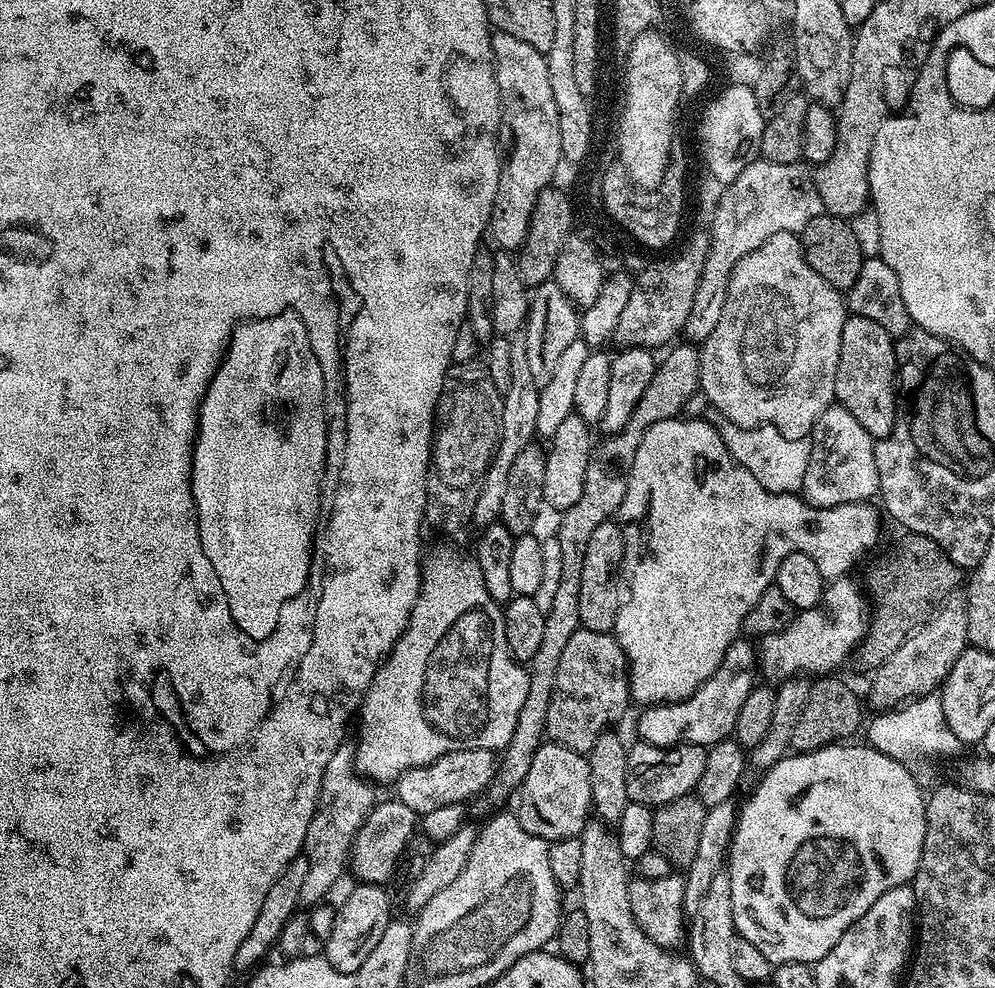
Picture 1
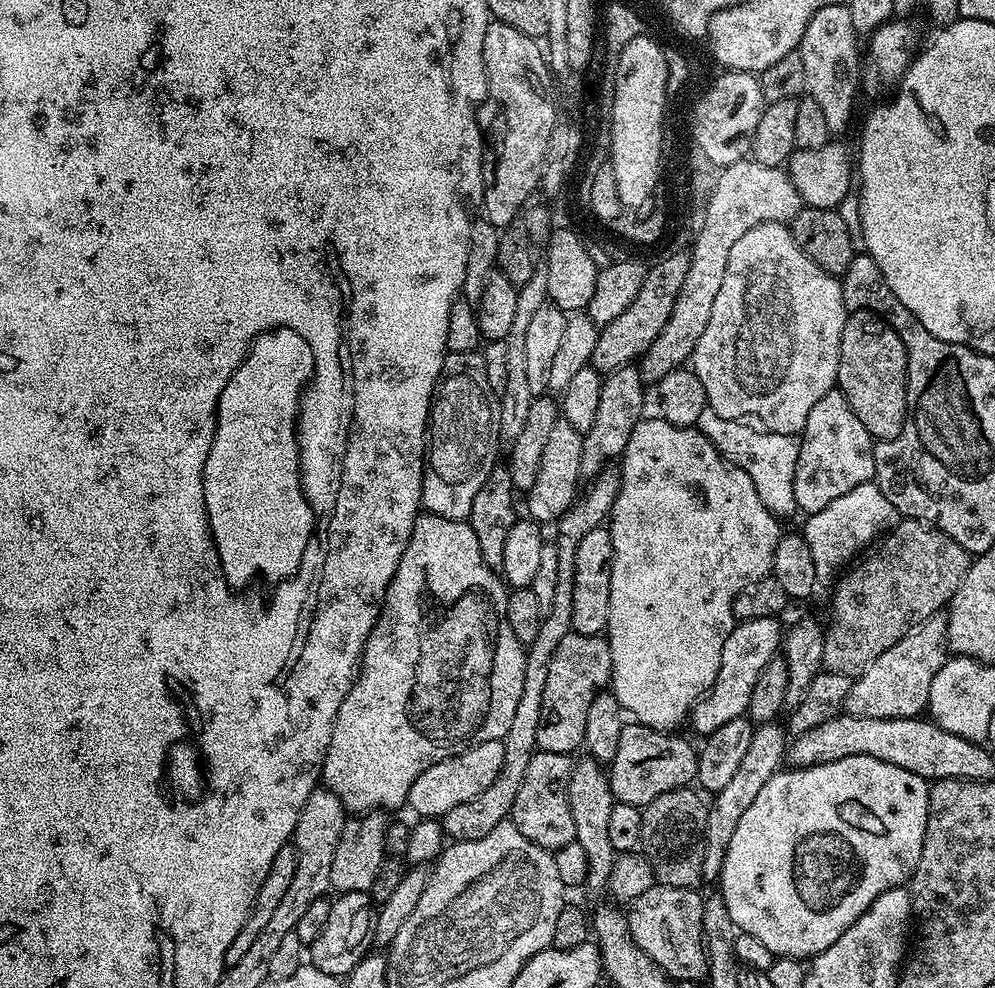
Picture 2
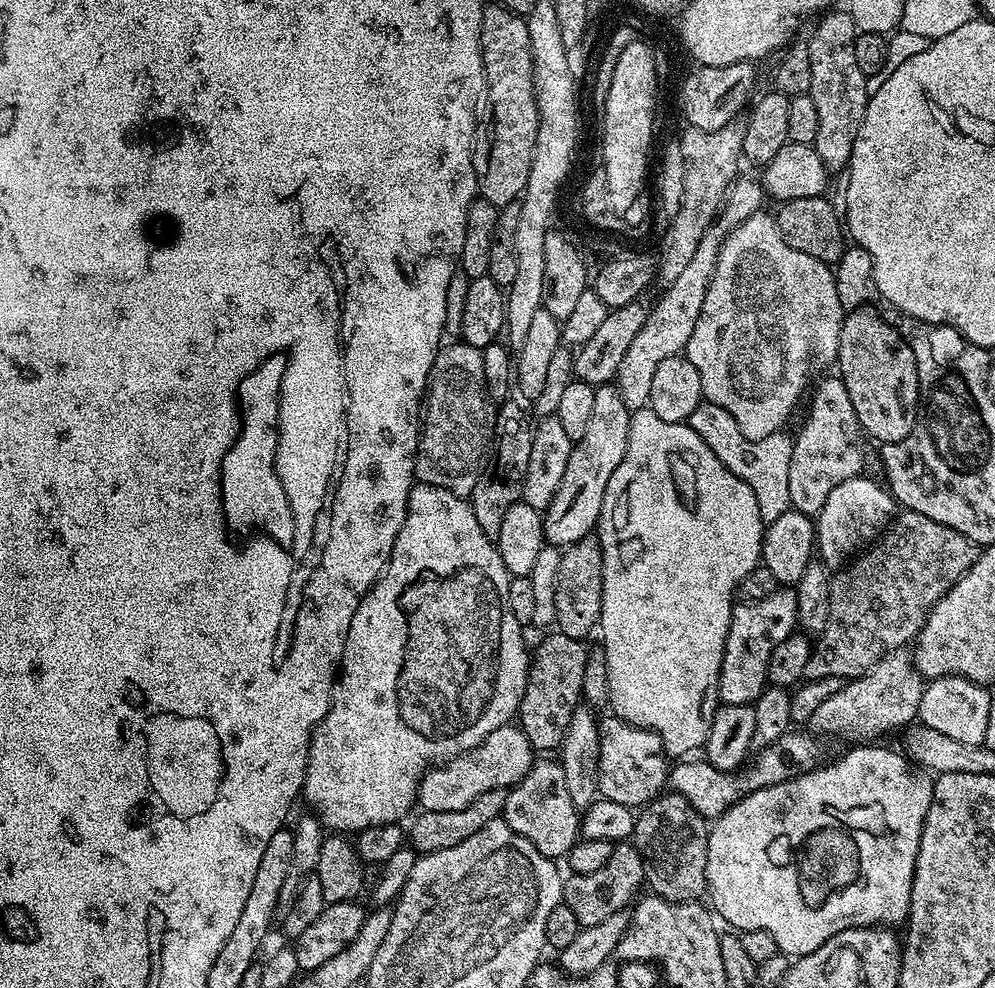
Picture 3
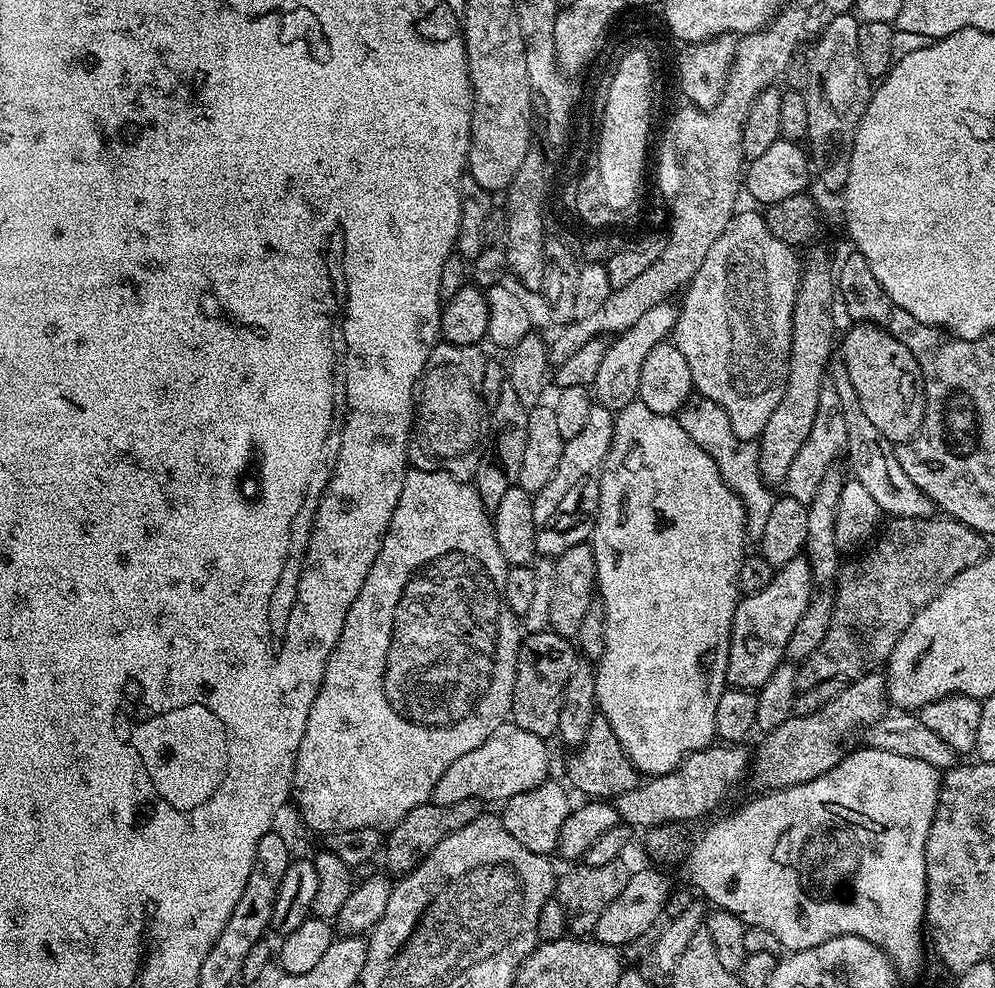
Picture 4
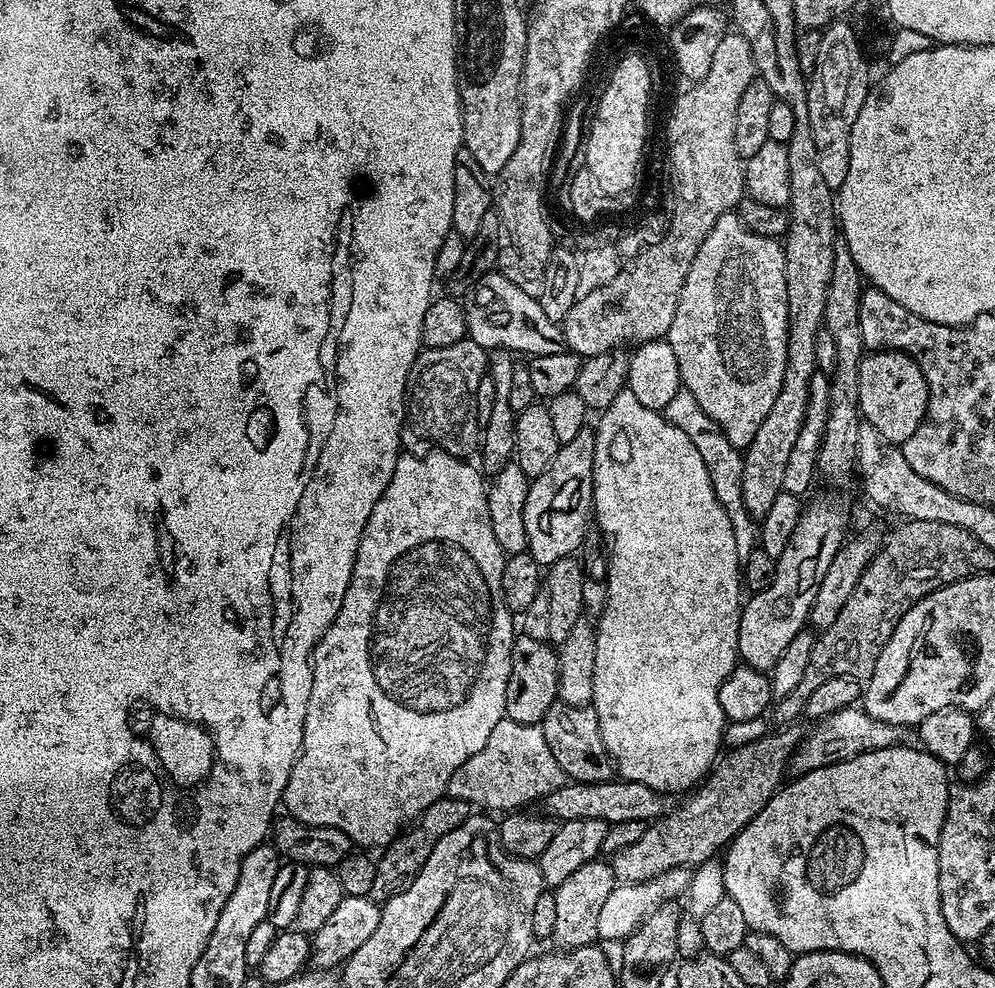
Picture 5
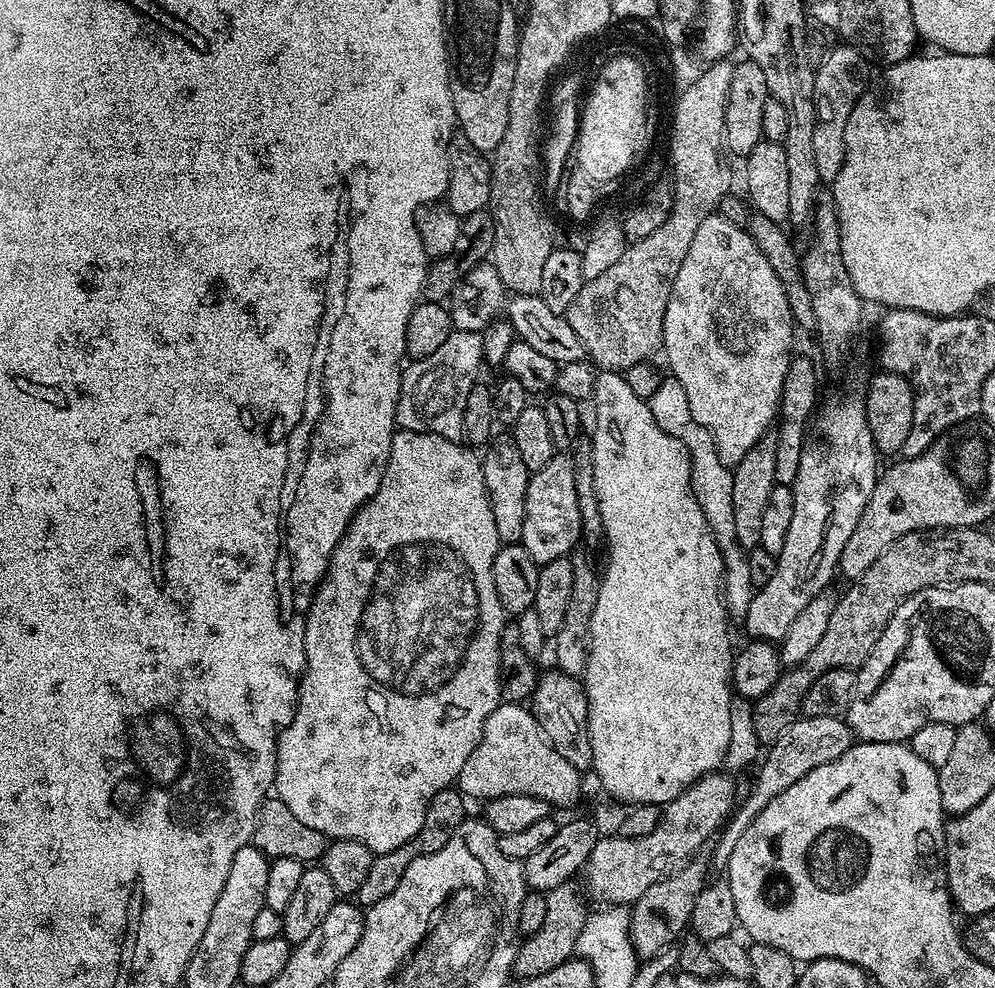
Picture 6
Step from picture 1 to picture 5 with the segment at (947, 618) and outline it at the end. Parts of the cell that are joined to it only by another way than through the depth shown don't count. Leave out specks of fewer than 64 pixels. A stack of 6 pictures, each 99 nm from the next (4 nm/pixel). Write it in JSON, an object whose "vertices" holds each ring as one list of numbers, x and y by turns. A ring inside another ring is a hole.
{"vertices":[[796,726,781,728,784,728,781,732,740,744,733,752,725,751,685,804,677,808,675,805,659,820,651,821,634,846,615,853,610,863,617,881,621,884,646,882,668,870,697,866,727,846,781,787,780,771,786,768,786,761,802,736]]}

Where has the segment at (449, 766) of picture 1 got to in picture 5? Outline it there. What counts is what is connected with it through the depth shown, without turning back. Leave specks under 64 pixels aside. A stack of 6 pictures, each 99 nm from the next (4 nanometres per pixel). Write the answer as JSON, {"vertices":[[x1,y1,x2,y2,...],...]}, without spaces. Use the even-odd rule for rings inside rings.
{"vertices":[[505,718,498,722,498,726,494,726,486,746,482,746,474,758,466,758,466,762,454,770,454,778,450,778,448,783,447,795,480,810,507,814,535,805,532,804,535,800,536,803,543,801,545,796,558,790,565,782,562,766,554,762,554,754,550,754,550,746,546,746,543,727]]}

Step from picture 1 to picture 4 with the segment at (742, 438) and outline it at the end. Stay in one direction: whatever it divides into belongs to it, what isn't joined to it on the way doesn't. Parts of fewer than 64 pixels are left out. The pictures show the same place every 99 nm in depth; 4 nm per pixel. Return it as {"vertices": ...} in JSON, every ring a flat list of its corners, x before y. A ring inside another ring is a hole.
{"vertices":[[699,394,691,395,681,406,678,419,682,430,686,430,686,434,690,434,690,438,694,438,694,442,698,442,698,446,702,446,702,450,706,450,710,458,714,458,718,474,722,474,722,482,726,482,726,486,730,486,730,490,738,494,746,510,747,539,752,542,759,541,762,530,766,530,766,521,770,519,774,493,773,489,764,483,760,473,757,445,751,440,738,439,730,426,726,410,722,410,718,402]]}

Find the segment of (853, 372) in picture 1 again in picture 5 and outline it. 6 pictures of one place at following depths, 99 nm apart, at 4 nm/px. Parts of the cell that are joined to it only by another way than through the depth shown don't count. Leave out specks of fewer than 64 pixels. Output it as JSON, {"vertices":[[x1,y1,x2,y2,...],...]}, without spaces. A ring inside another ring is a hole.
{"vertices":[[868,352,858,366,860,415,894,445,903,446,918,430,928,409,926,378,914,357,906,352]]}

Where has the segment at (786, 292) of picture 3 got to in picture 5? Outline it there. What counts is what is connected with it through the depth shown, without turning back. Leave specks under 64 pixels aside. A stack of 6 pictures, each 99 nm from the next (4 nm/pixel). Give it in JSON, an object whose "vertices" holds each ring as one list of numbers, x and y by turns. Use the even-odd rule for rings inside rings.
{"vertices":[[735,211,722,214,714,222,714,230,706,234,706,242,698,246,698,254,694,254,694,266,686,274,666,340,678,360,683,391,694,394,698,406,718,422,732,445,741,450,748,448,754,434,758,434,758,426,770,414,770,406,774,406,774,398,782,390,782,374,786,374,788,307,781,241,754,234]]}

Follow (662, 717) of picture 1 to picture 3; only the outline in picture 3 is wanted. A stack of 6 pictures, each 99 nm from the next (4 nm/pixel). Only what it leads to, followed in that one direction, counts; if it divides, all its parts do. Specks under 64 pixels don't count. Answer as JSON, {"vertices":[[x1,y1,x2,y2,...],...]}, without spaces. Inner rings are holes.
{"vertices":[[780,586,770,598,749,604,740,602,732,609,730,630,720,671,720,704,755,704,768,684,770,654,774,646,797,631,796,594,791,587]]}

